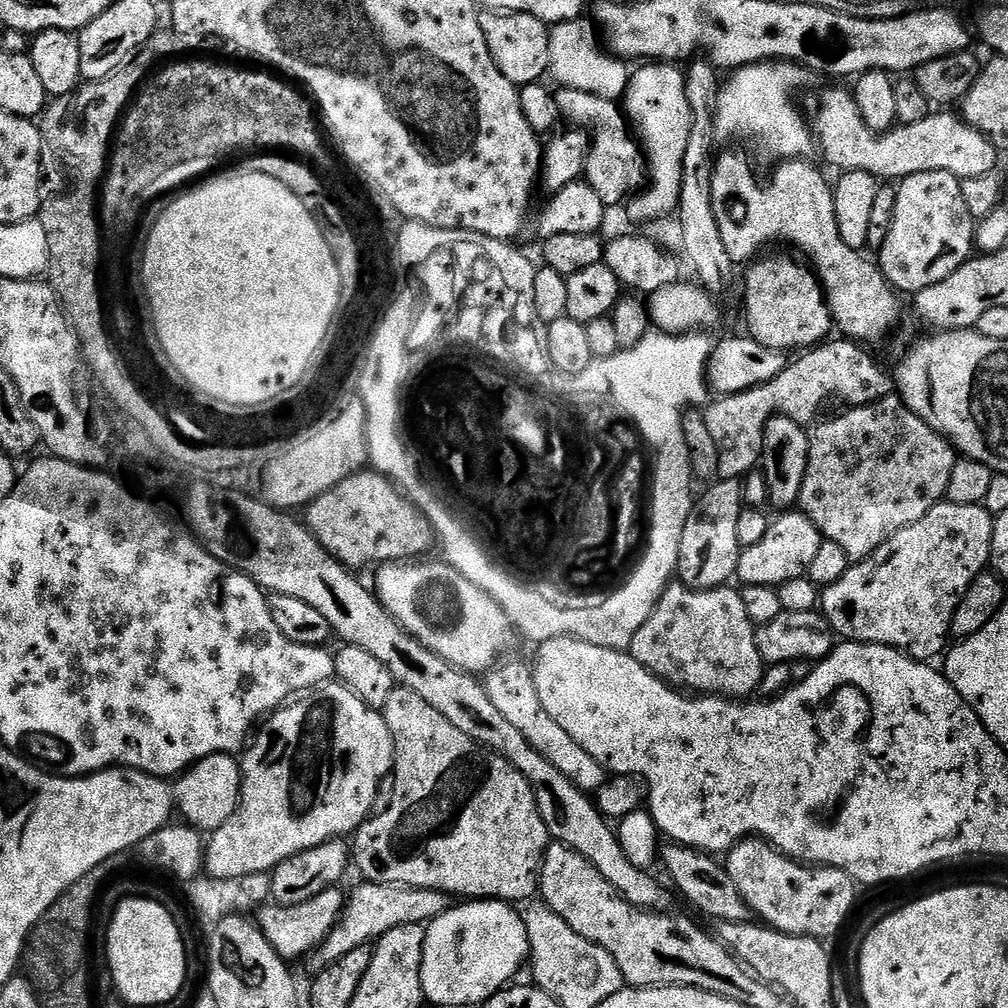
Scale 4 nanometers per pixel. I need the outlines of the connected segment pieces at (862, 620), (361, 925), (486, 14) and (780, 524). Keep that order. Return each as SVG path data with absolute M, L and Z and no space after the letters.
M951 502L936 504L921 520L914 522L910 526L906 526L902 530L898 530L898 534L894 534L882 547L874 550L872 556L853 563L849 567L848 572L842 574L842 578L838 578L838 582L834 582L830 587L823 589L820 593L819 611L832 627L833 633L845 641L857 644L881 644L887 648L896 648L899 652L904 653L905 656L911 656L913 660L921 662L935 661L935 656L940 651L942 651L941 653L945 651L944 643L950 640L954 610L958 610L958 602L962 602L962 594L966 594L966 590L970 590L974 578L978 578L980 573L989 567L992 535L994 534L993 519L994 517L984 509L983 504L954 504Z
M360 882L351 893L347 893L344 901L344 912L340 915L340 923L330 930L330 934L320 944L315 952L307 957L309 973L315 974L326 970L338 958L350 954L350 950L358 950L363 944L371 945L385 936L394 926L410 926L423 924L425 926L447 912L450 907L450 897L446 892L426 890L425 888L411 888L401 884L374 884Z
M487 10L480 12L480 25L486 38L486 46L490 46L490 58L494 58L494 66L502 70L502 74L511 84L523 86L545 79L550 62L549 25L530 14Z
M788 510L769 523L765 536L760 539L754 546L743 549L738 558L738 566L736 567L735 579L741 580L744 586L770 586L776 588L779 585L790 582L794 578L805 575L810 566L810 562L814 559L818 546L822 539L820 531L814 526L814 522L810 522L807 516L799 510Z

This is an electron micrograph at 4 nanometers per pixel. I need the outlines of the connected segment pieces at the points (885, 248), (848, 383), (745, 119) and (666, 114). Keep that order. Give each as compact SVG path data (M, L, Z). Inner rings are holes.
M926 170L922 174L907 176L899 181L896 188L896 205L892 211L890 234L884 244L879 245L880 260L878 267L889 287L897 293L915 294L926 290L926 286L934 286L934 282L942 282L954 274L970 259L974 252L977 221L972 219L970 210L966 210L966 202L962 198L960 179L954 174L946 174L944 170Z
M832 338L805 351L801 355L804 357L789 363L778 378L733 396L713 399L703 414L710 438L718 446L719 479L740 480L759 465L764 427L772 416L785 416L808 426L827 400L841 400L848 408L861 408L893 395L893 377L868 352L871 351L855 340Z
M761 62L747 64L744 68L735 69L729 80L723 81L720 95L716 101L716 131L715 135L724 140L753 140L768 156L773 156L776 162L787 162L808 158L814 152L814 141L809 125L796 113L796 104L792 99L796 91L804 84L805 69L791 62Z
M648 62L631 73L622 97L626 113L646 161L646 187L627 201L628 216L636 224L664 220L680 207L684 181L685 144L689 141L691 112L686 98L684 72L672 62Z

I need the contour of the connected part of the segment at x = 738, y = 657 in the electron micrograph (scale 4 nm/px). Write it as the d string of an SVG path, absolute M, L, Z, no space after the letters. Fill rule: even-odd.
M673 582L660 595L650 618L646 618L638 634L634 634L630 654L646 670L677 689L692 694L748 698L759 686L766 671L764 659L758 654L756 646L756 629L757 625L752 624L750 616L746 614L746 606L742 606L740 592L732 589L732 586L694 592L682 583Z

